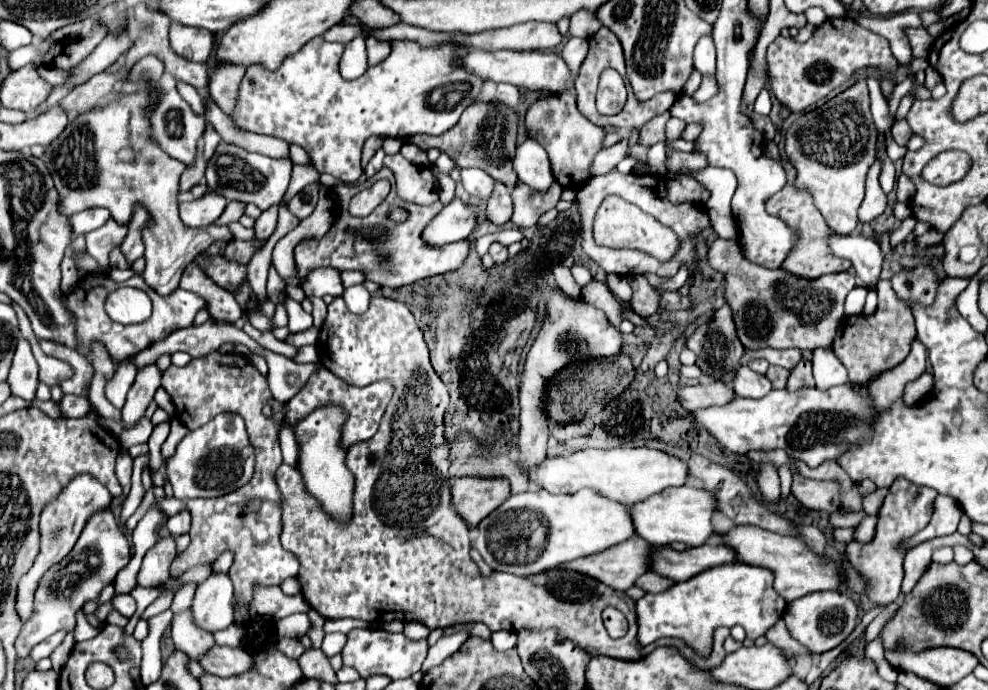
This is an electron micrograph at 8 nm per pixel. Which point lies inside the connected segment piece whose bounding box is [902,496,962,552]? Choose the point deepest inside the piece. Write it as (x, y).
(947, 512)

